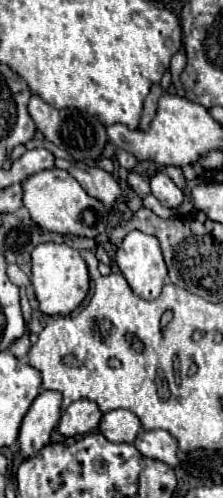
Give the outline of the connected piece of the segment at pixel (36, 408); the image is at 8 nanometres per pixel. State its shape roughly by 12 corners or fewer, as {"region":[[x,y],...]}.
{"region":[[43,390],[19,428],[21,456],[49,444],[61,416],[59,392]]}

